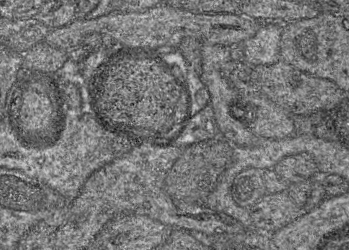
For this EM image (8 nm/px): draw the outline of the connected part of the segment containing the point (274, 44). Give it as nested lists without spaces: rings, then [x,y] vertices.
[[[262,22],[256,34],[239,44],[242,61],[250,66],[272,64],[280,60],[282,23]]]

